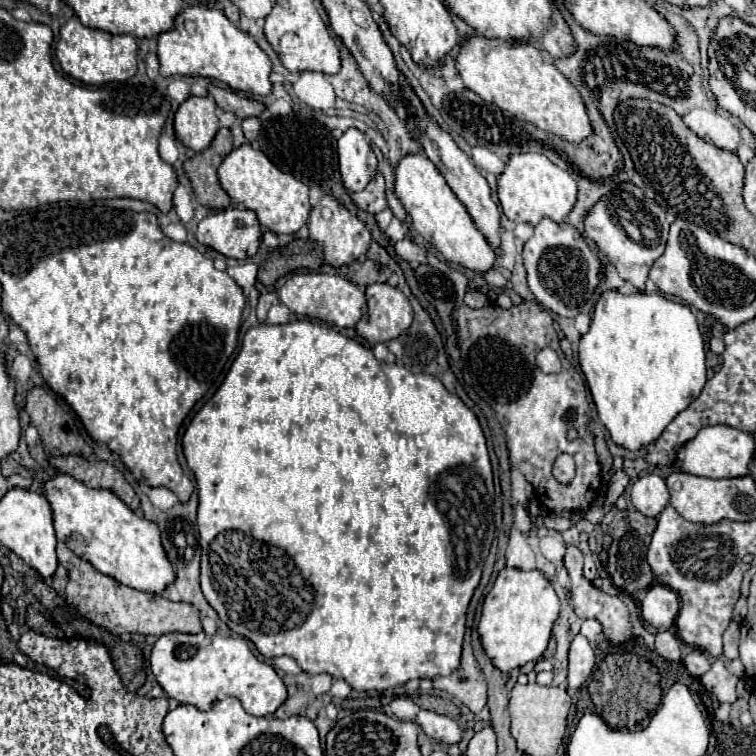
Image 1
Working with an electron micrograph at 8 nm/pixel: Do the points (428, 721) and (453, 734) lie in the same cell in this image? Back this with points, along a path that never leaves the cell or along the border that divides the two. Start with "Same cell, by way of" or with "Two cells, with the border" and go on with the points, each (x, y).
Same cell, by way of (450, 726)

